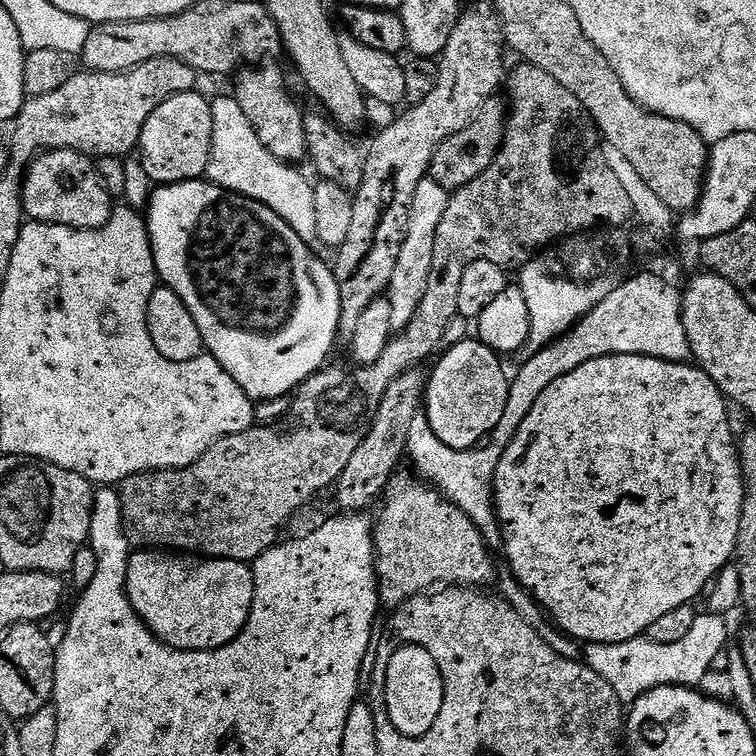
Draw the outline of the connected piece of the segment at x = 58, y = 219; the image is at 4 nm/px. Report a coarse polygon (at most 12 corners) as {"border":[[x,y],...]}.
{"border":[[53,148],[33,159],[29,221],[104,228],[114,207],[95,163]]}

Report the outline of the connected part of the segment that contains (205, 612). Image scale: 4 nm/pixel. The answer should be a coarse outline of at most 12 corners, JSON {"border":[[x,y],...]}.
{"border":[[128,557],[128,597],[162,643],[209,652],[246,626],[243,560]]}

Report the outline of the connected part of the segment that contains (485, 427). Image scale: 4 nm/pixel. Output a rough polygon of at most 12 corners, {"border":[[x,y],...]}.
{"border":[[479,338],[435,361],[423,407],[466,452],[502,422],[510,376]]}

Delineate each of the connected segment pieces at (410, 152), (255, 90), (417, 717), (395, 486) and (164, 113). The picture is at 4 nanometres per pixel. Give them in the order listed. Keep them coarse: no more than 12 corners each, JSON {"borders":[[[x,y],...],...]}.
{"borders":[[[465,11],[426,102],[367,145],[335,253],[341,341],[387,293],[438,146],[505,83],[504,27]],[[272,64],[245,67],[234,95],[266,150],[308,154],[306,112]],[[428,650],[394,652],[385,701],[404,737],[424,737],[445,701]],[[397,471],[375,517],[380,603],[488,586],[480,528]],[[183,92],[142,126],[138,157],[153,185],[201,179],[214,118]]]}

